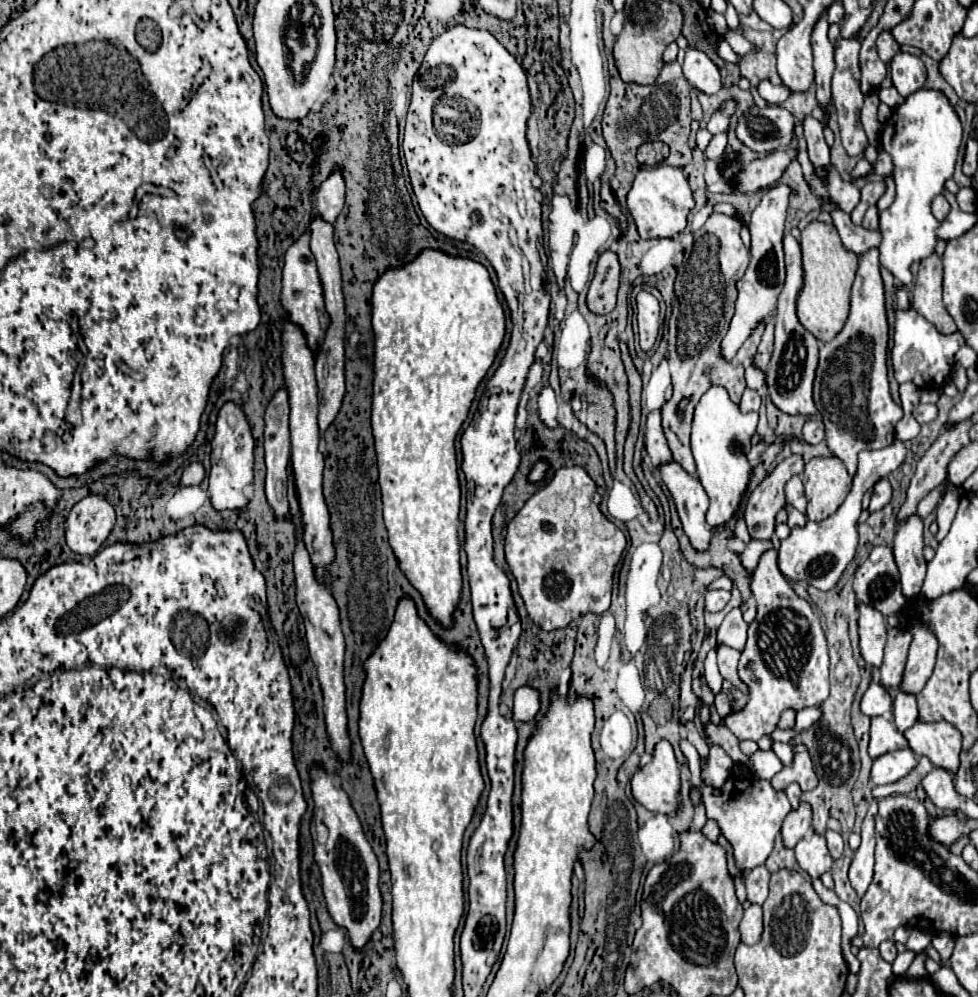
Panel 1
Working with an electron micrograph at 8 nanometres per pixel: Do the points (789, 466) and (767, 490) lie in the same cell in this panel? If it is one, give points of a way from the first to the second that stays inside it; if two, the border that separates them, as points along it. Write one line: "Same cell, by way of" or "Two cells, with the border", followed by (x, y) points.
Same cell, by way of (776, 479)

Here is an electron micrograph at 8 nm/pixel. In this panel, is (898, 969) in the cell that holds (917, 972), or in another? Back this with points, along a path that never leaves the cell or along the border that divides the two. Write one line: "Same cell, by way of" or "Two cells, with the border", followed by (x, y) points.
Two cells, with the border (903, 977), (909, 966), (911, 966), (911, 962), (915, 959), (915, 954), (918, 953)

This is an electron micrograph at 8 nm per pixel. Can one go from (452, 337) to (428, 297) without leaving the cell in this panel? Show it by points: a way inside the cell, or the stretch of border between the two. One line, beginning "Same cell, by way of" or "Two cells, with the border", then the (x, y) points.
Same cell, by way of (451, 338)

